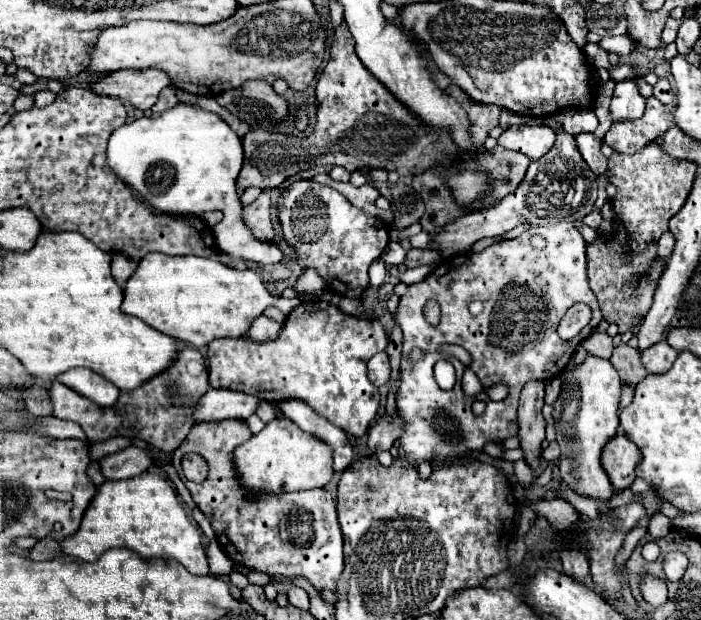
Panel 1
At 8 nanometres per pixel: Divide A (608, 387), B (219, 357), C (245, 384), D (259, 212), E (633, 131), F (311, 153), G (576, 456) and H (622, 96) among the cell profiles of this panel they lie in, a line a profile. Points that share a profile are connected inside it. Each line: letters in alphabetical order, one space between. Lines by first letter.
A G
B C
D
E
F
H

